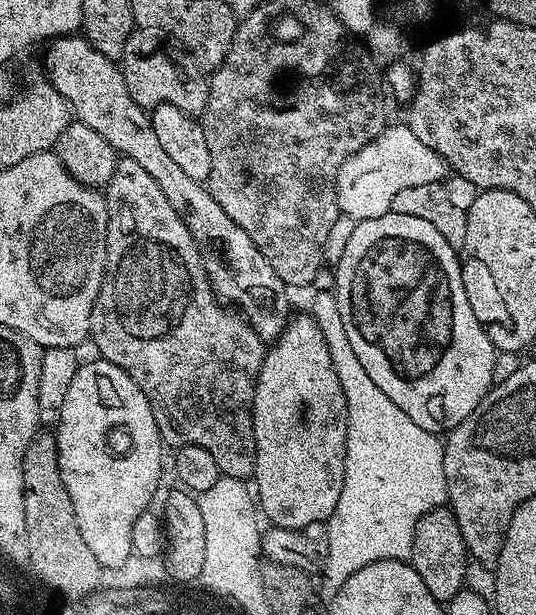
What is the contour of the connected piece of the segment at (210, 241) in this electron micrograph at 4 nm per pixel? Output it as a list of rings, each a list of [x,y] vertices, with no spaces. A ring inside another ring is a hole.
[[[78,33],[55,38],[47,47],[50,48],[46,51],[45,78],[50,80],[56,93],[64,97],[73,118],[88,125],[88,129],[96,129],[96,133],[100,133],[119,156],[136,161],[144,168],[144,173],[148,173],[148,177],[160,185],[164,197],[168,197],[168,205],[176,209],[180,221],[188,225],[199,248],[204,249],[207,272],[214,273],[217,269],[218,251],[228,262],[235,263],[238,269],[268,265],[260,249],[256,249],[252,237],[248,237],[248,233],[244,233],[244,229],[240,229],[236,221],[232,221],[232,217],[228,217],[228,213],[216,205],[216,197],[212,197],[210,188],[188,177],[188,173],[183,173],[172,157],[168,157],[168,152],[161,147],[156,137],[156,129],[152,129],[147,108],[132,101],[128,85],[124,85],[122,68],[115,60],[100,53],[100,49],[96,49]]]

